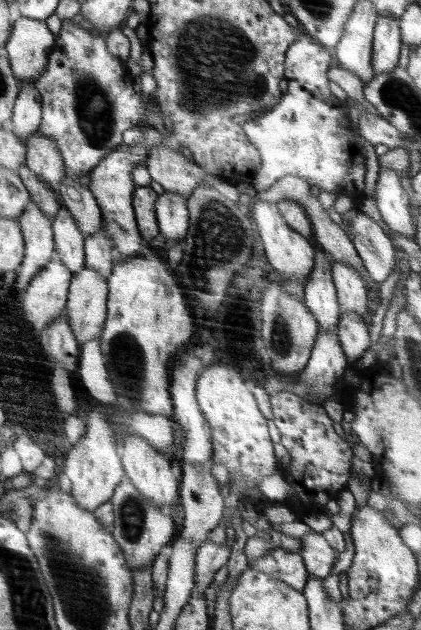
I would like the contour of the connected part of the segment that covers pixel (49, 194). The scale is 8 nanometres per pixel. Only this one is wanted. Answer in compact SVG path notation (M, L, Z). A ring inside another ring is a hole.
M27 163L24 164L18 172L30 190L32 201L36 201L54 222L63 208L62 203L60 203L61 193L59 194L50 184L43 182L43 180L29 168Z

